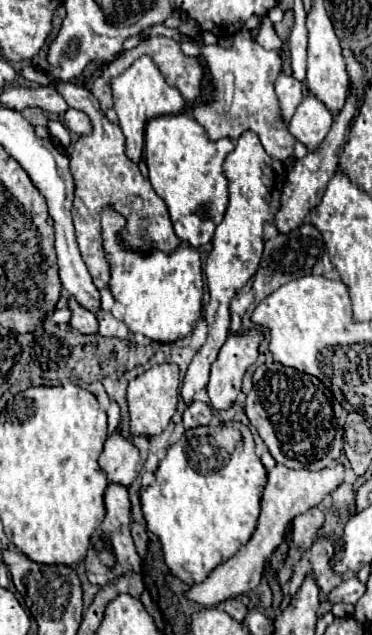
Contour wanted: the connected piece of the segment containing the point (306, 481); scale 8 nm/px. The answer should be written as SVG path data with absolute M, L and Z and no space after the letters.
M340 463L334 465L332 469L322 469L322 471L308 471L308 469L294 471L284 465L276 465L274 469L270 469L268 483L264 487L262 513L258 519L258 527L256 527L256 533L252 535L252 539L248 541L248 545L242 551L238 551L232 559L224 561L218 567L218 589L216 589L214 577L208 575L202 583L190 585L190 589L184 593L184 597L190 601L196 601L202 607L216 607L218 603L224 603L230 597L238 597L238 595L244 595L244 593L256 589L262 579L264 563L266 563L268 555L272 555L272 551L280 545L288 523L296 515L316 507L328 493L336 491L338 485L344 481L344 475L346 475L346 469Z

